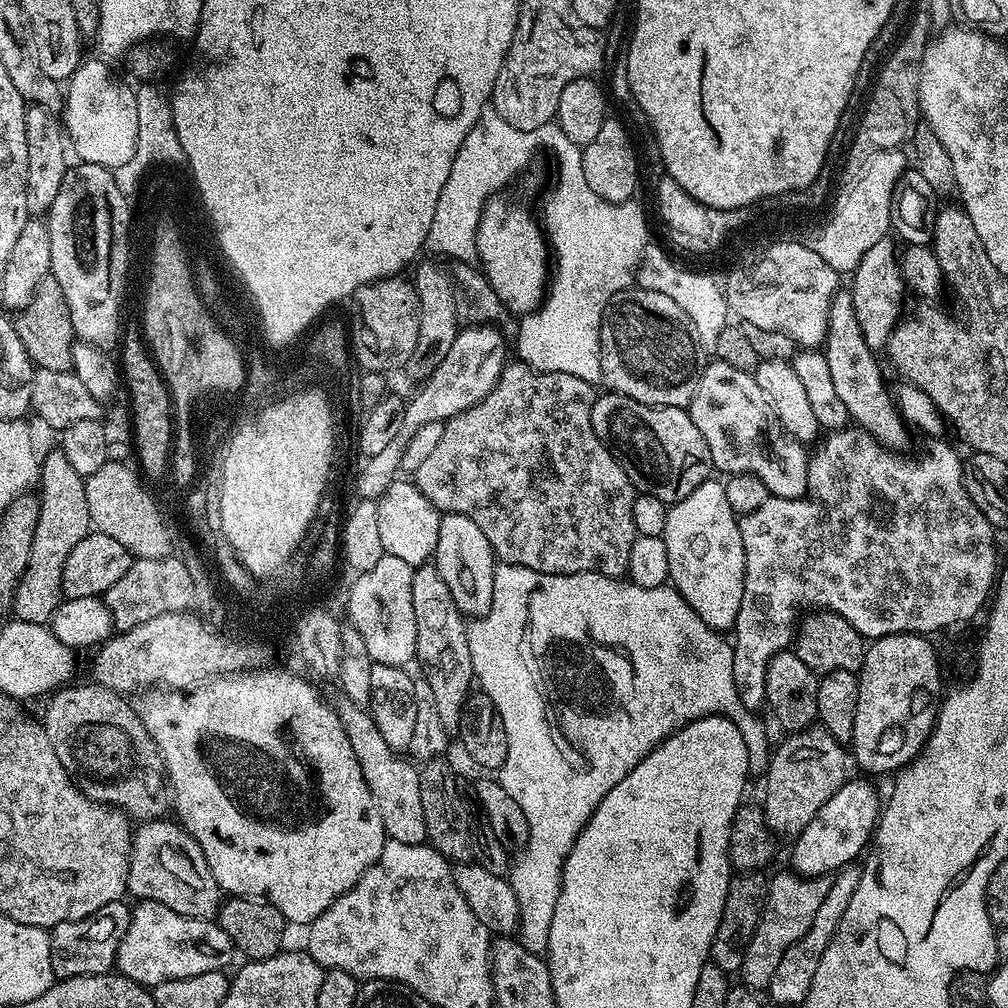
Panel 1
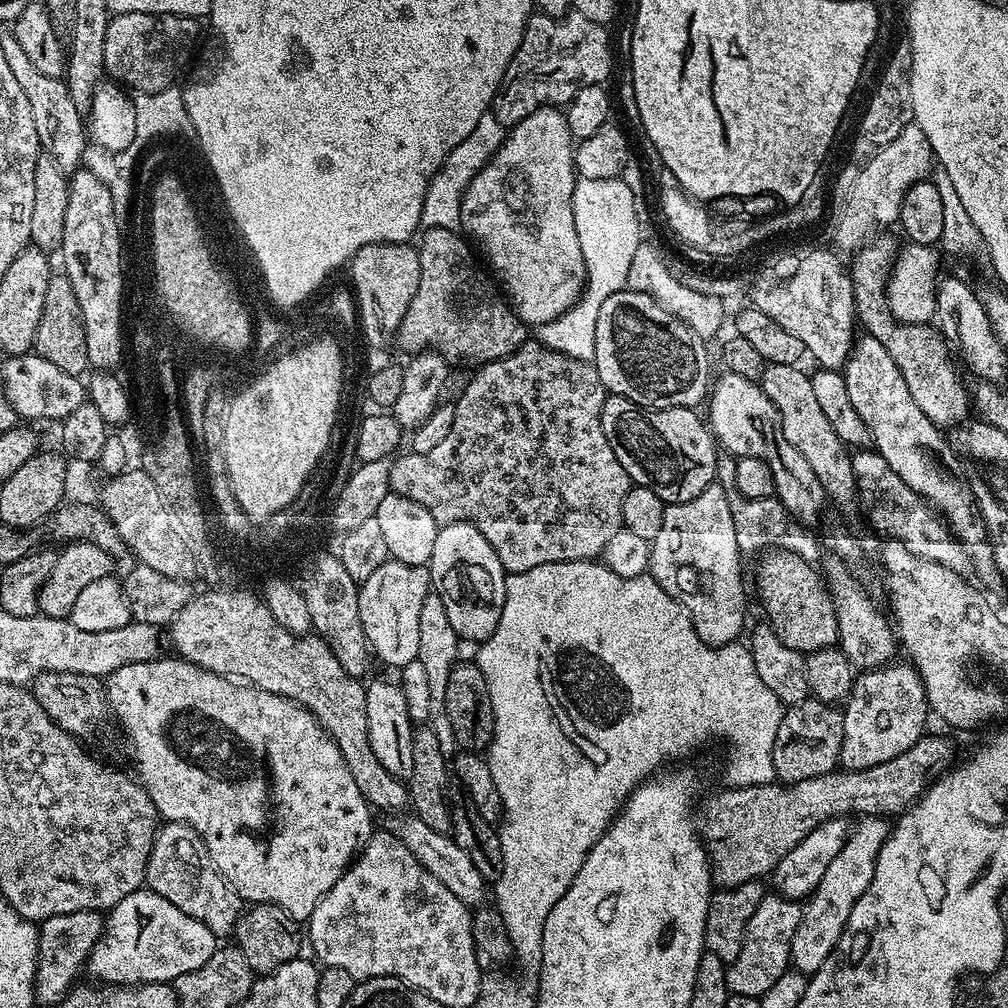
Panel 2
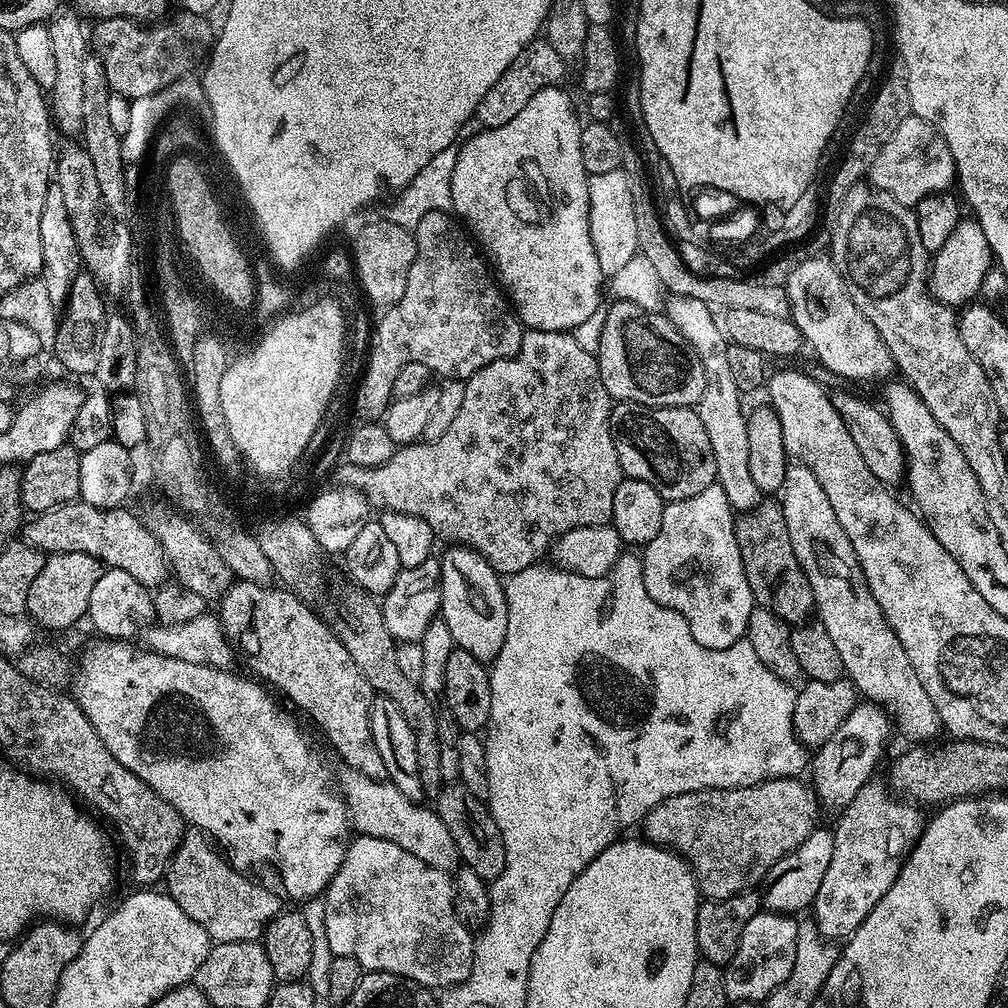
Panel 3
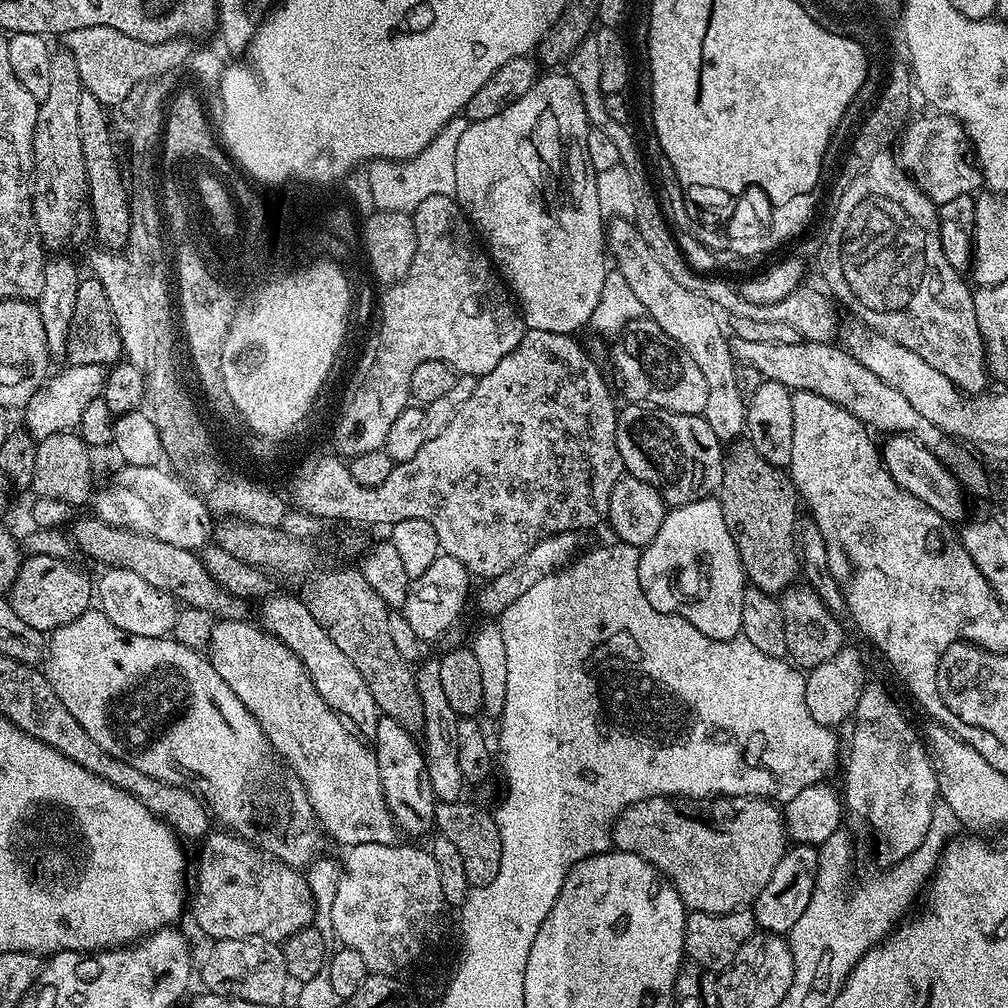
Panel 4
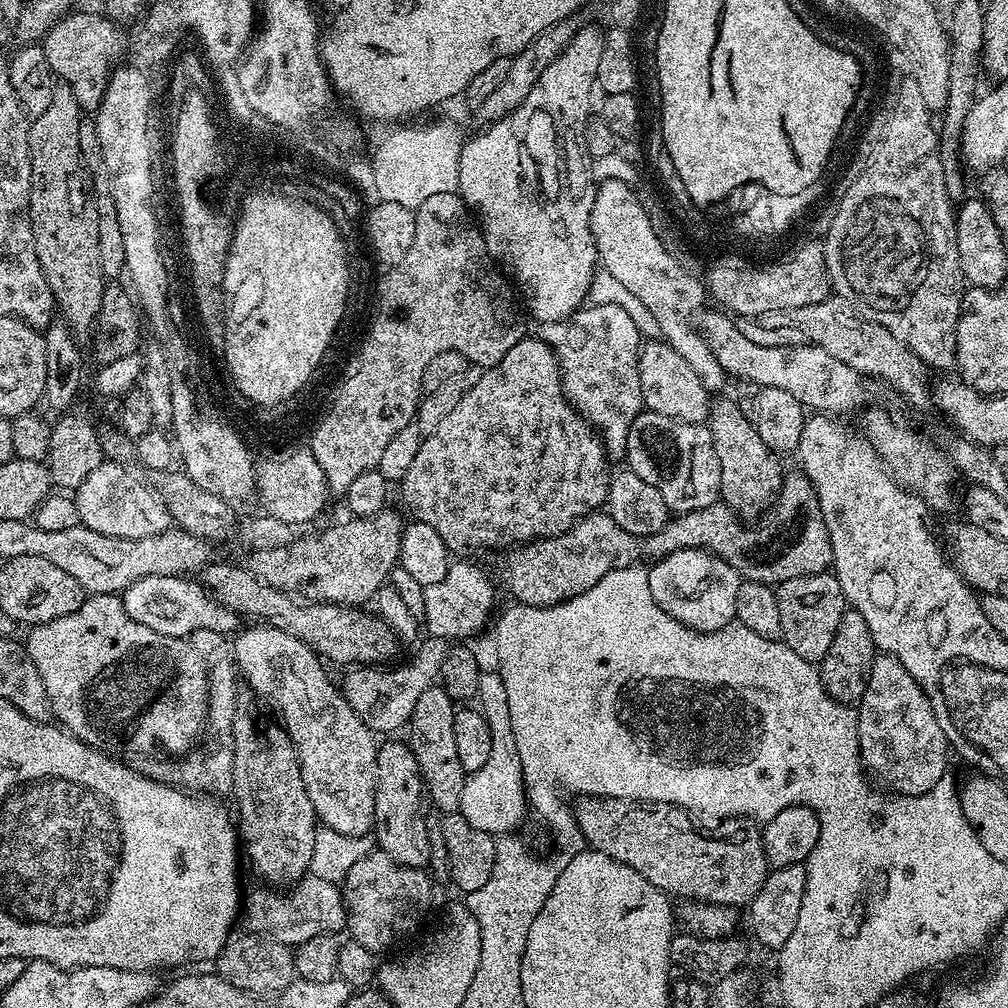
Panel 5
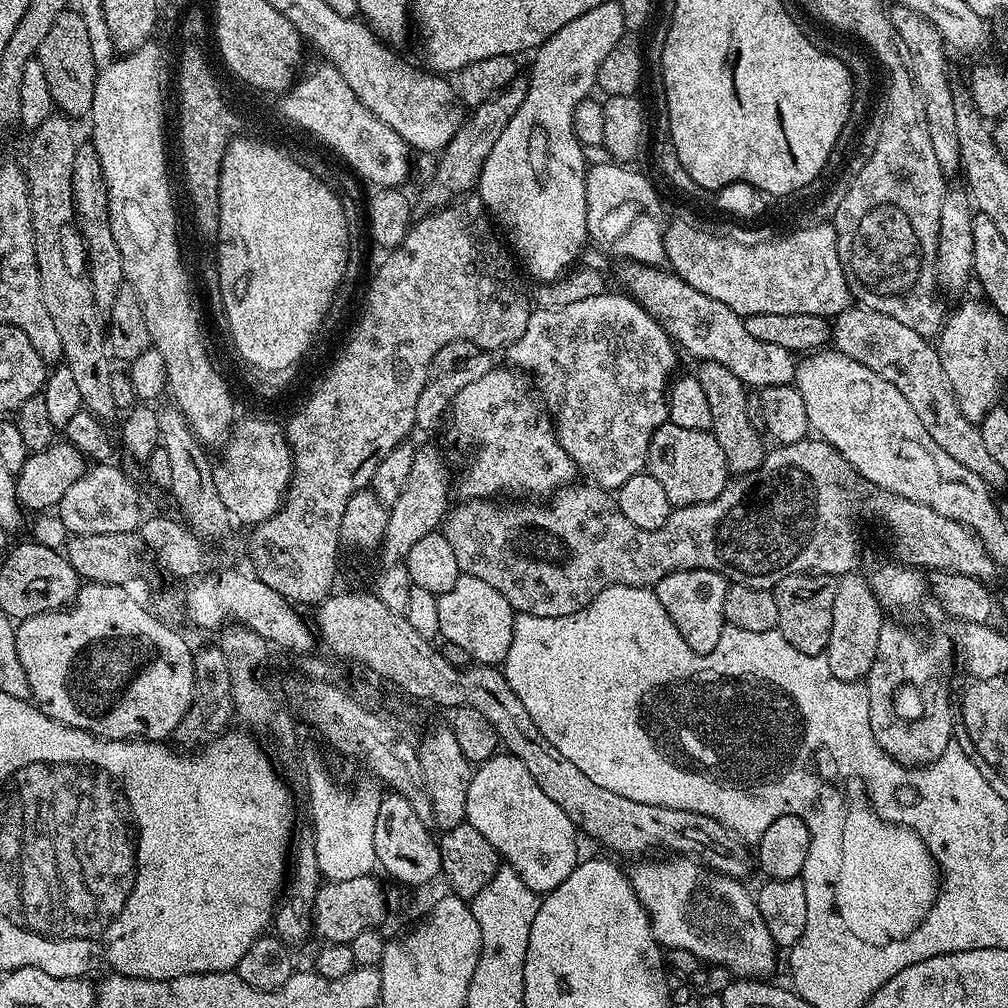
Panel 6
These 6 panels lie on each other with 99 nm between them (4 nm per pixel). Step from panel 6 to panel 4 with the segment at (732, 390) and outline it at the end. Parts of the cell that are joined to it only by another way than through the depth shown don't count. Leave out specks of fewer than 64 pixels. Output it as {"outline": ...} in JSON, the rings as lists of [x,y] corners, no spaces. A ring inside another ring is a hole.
{"outline":[[[740,443],[735,445],[737,448],[730,452],[724,462],[724,477],[718,493],[722,518],[726,518],[726,530],[730,530],[730,538],[734,538],[747,583],[763,592],[783,594],[797,583],[796,575],[799,572],[801,575],[802,572],[802,560],[798,555],[798,527],[796,528],[798,493],[792,477],[785,469],[770,466],[770,462],[766,462],[766,458],[762,458],[762,454],[758,454],[752,444]]]}

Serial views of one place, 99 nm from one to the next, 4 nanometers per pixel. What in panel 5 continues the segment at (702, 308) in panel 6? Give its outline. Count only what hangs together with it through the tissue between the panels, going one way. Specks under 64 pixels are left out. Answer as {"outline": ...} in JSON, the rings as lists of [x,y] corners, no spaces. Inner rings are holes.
{"outline":[[[705,311],[699,317],[698,331],[704,335],[704,341],[710,350],[714,350],[714,358],[718,358],[729,377],[734,376],[737,381],[749,380],[760,388],[786,390],[786,394],[794,394],[805,409],[816,414],[852,412],[855,408],[863,409],[869,403],[867,400],[872,396],[873,381],[846,366],[846,362],[830,358],[822,346],[811,342],[794,346],[758,346],[743,336],[736,320],[727,311],[715,311]]]}

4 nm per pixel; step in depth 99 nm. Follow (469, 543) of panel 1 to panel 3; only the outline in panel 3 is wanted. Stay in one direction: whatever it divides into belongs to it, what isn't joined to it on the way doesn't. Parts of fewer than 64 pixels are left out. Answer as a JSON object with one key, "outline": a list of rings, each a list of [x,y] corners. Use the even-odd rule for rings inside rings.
{"outline":[[[452,546],[447,549],[449,552],[445,556],[439,557],[440,562],[440,610],[439,615],[446,622],[446,626],[450,626],[450,638],[454,638],[457,648],[466,650],[467,653],[472,654],[475,658],[481,661],[484,665],[491,665],[495,660],[498,650],[502,650],[502,642],[506,642],[506,622],[508,621],[508,603],[504,597],[504,584],[500,573],[493,570],[490,562],[486,562],[486,558],[482,558],[473,548],[465,548],[463,546]]]}

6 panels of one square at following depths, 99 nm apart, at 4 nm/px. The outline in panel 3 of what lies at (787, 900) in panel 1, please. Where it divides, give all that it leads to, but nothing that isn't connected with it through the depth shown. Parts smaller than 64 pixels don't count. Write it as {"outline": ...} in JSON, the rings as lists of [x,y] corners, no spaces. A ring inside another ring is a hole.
{"outline":[[[762,910],[746,922],[746,930],[742,930],[742,942],[738,942],[738,950],[734,958],[724,968],[724,993],[729,1001],[737,1005],[742,1002],[767,1001],[768,996],[786,978],[790,978],[790,970],[794,970],[794,958],[798,946],[800,924],[791,915],[782,912]]]}

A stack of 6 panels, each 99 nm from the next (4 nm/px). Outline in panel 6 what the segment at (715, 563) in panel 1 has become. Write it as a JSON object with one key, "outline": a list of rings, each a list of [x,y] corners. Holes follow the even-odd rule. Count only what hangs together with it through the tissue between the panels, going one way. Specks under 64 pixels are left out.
{"outline":[[[682,570],[662,578],[654,586],[658,602],[662,602],[662,610],[678,626],[678,634],[698,654],[712,652],[718,646],[718,638],[722,638],[726,627],[724,607],[726,606],[726,590],[729,581],[714,570]]]}

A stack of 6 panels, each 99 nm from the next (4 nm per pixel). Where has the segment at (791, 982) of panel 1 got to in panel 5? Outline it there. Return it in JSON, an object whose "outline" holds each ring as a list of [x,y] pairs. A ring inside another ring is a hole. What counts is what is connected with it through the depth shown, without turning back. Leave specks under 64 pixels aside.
{"outline":[[[877,655],[866,690],[858,702],[856,721],[860,759],[865,769],[869,773],[880,772],[893,793],[921,796],[946,774],[946,768],[940,765],[940,748],[932,744],[941,739],[934,710],[919,684],[912,681],[911,674],[896,661],[895,656]]]}

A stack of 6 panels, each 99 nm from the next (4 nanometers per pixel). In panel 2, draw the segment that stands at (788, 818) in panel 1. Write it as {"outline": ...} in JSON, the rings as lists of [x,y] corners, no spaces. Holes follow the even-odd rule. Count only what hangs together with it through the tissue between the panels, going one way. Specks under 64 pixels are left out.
{"outline":[[[813,698],[791,705],[778,726],[778,734],[774,734],[772,757],[776,780],[781,785],[791,786],[827,772],[837,771],[844,737],[843,725],[844,718],[839,707]]]}

